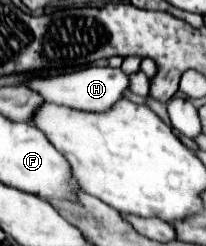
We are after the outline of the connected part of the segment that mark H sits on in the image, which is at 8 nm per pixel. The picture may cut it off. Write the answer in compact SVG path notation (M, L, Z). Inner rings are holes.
M86 68L80 72L72 72L72 74L62 74L62 76L52 76L52 78L36 78L30 82L30 88L34 88L36 92L40 92L46 102L52 104L62 104L68 108L76 108L76 110L86 110L86 112L104 112L110 110L116 102L124 100L124 92L130 90L130 78L128 74L122 72L122 68Z

